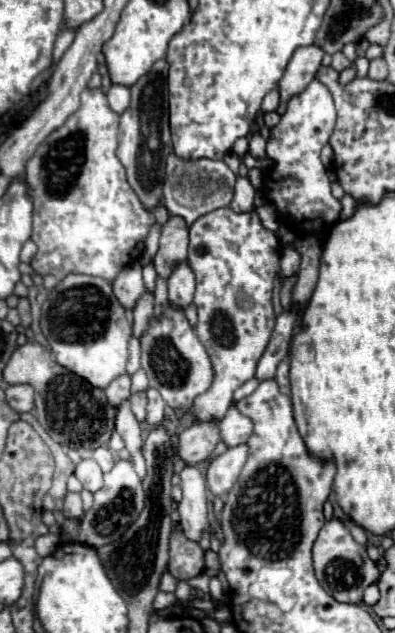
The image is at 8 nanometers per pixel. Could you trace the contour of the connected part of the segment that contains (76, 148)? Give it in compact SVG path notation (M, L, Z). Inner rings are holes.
M102 88L82 92L80 108L60 126L54 130L36 150L36 154L26 164L24 180L32 188L34 200L34 242L38 246L36 256L32 258L30 266L40 276L54 274L62 280L70 272L100 276L108 282L114 282L118 272L126 268L130 262L140 258L142 246L138 246L154 218L150 210L144 210L144 204L136 194L132 194L132 186L128 186L124 166L116 156L118 146L118 120L120 116L108 108L106 94Z

